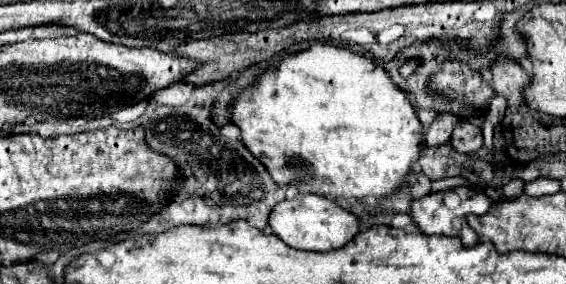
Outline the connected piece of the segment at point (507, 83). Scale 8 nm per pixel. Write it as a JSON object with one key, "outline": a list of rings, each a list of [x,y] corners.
{"outline":[[[498,59],[492,65],[492,89],[496,93],[502,93],[508,101],[508,109],[520,113],[520,107],[524,107],[524,95],[522,95],[522,87],[530,85],[530,77],[524,69],[520,69],[520,65],[516,61],[508,61],[508,59]]]}

